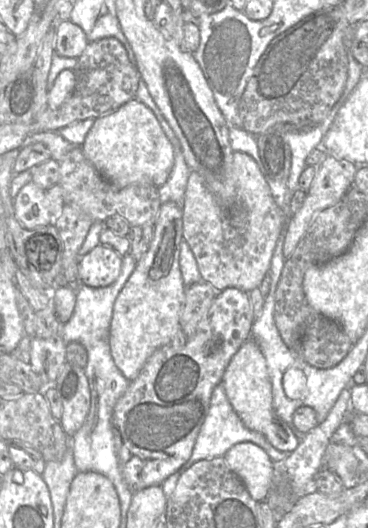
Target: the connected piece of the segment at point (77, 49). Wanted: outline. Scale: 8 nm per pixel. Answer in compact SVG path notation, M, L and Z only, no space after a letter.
M60 20L55 31L55 53L68 58L78 58L89 41L81 27L70 20Z

